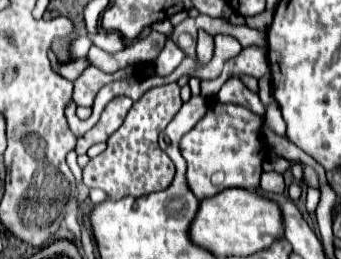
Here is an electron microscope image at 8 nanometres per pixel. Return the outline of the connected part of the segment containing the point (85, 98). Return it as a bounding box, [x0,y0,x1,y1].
[74,67,134,107]

